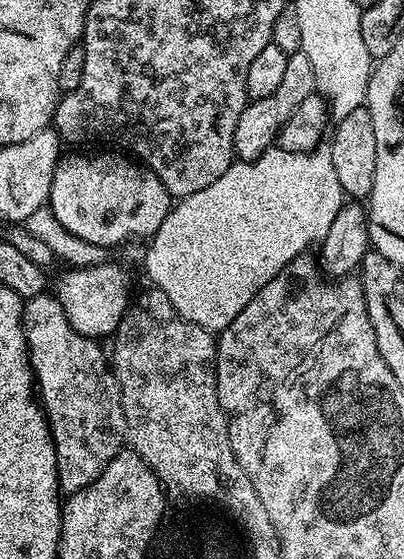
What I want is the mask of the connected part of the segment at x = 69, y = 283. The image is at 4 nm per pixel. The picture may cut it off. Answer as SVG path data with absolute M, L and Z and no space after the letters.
M119 264L89 265L87 267L72 267L55 284L53 296L63 308L69 326L82 336L92 338L110 337L127 313L129 301L132 299L131 280L127 272Z

